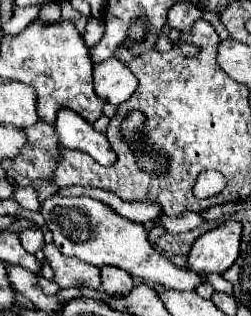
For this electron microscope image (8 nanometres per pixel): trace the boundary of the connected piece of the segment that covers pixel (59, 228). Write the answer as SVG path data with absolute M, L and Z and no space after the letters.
M54 195L42 203L40 213L44 215L46 225L54 235L54 245L66 257L78 257L80 261L86 261L96 267L114 265L128 271L130 275L152 281L156 285L164 285L166 289L194 291L202 283L202 277L198 273L180 269L172 265L166 257L158 255L148 243L148 233L144 231L140 223L120 217L108 205L92 197L56 197Z

